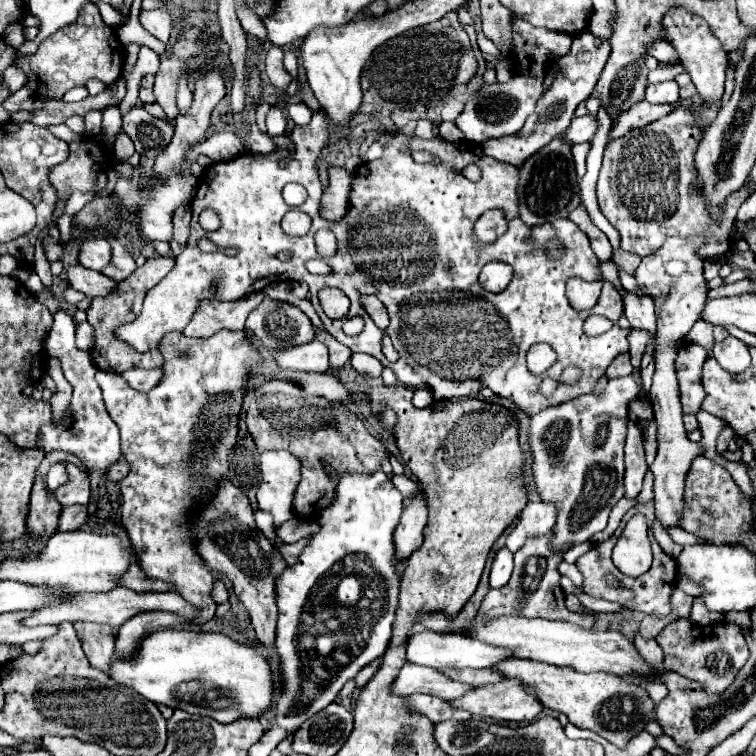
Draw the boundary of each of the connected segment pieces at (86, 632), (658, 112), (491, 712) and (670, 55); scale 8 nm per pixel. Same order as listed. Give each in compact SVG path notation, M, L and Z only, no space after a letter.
M76 622L74 630L78 632L90 666L108 672L108 664L112 664L114 656L114 636L110 634L110 628L92 622Z
M642 100L640 104L634 104L634 108L628 108L628 112L622 112L618 116L616 124L612 124L608 140L620 138L620 136L624 136L624 132L630 132L634 128L642 128L642 126L666 116L668 112L672 112L678 106L680 106L680 102L678 104L650 104L650 102Z
M512 678L474 688L464 698L454 700L452 706L468 710L474 716L514 722L532 722L544 710L540 700L536 700L536 694L528 692L520 680Z
M658 40L652 48L648 48L648 54L654 56L656 60L660 60L660 62L672 62L672 60L678 60L676 50L674 50L668 42L664 42L664 40Z

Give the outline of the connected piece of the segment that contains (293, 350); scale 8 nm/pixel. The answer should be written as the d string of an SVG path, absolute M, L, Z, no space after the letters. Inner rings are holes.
M310 340L308 344L300 344L300 346L272 350L270 354L280 368L292 368L304 372L326 372L330 368L328 348L318 340Z

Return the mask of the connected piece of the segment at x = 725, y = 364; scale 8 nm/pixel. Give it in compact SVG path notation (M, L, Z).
M726 338L724 342L714 346L714 358L720 362L720 366L730 374L740 374L750 364L750 352L744 342L738 338Z

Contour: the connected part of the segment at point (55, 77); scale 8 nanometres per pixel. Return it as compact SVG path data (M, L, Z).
M84 4L80 10L80 16L76 22L56 30L52 36L48 36L38 52L34 56L20 56L16 52L14 66L22 68L30 80L28 86L32 88L34 98L56 98L60 100L68 90L76 86L84 86L88 80L98 78L106 86L116 82L122 73L123 61L121 61L121 42L115 34L115 30L106 26L98 8L94 4Z

